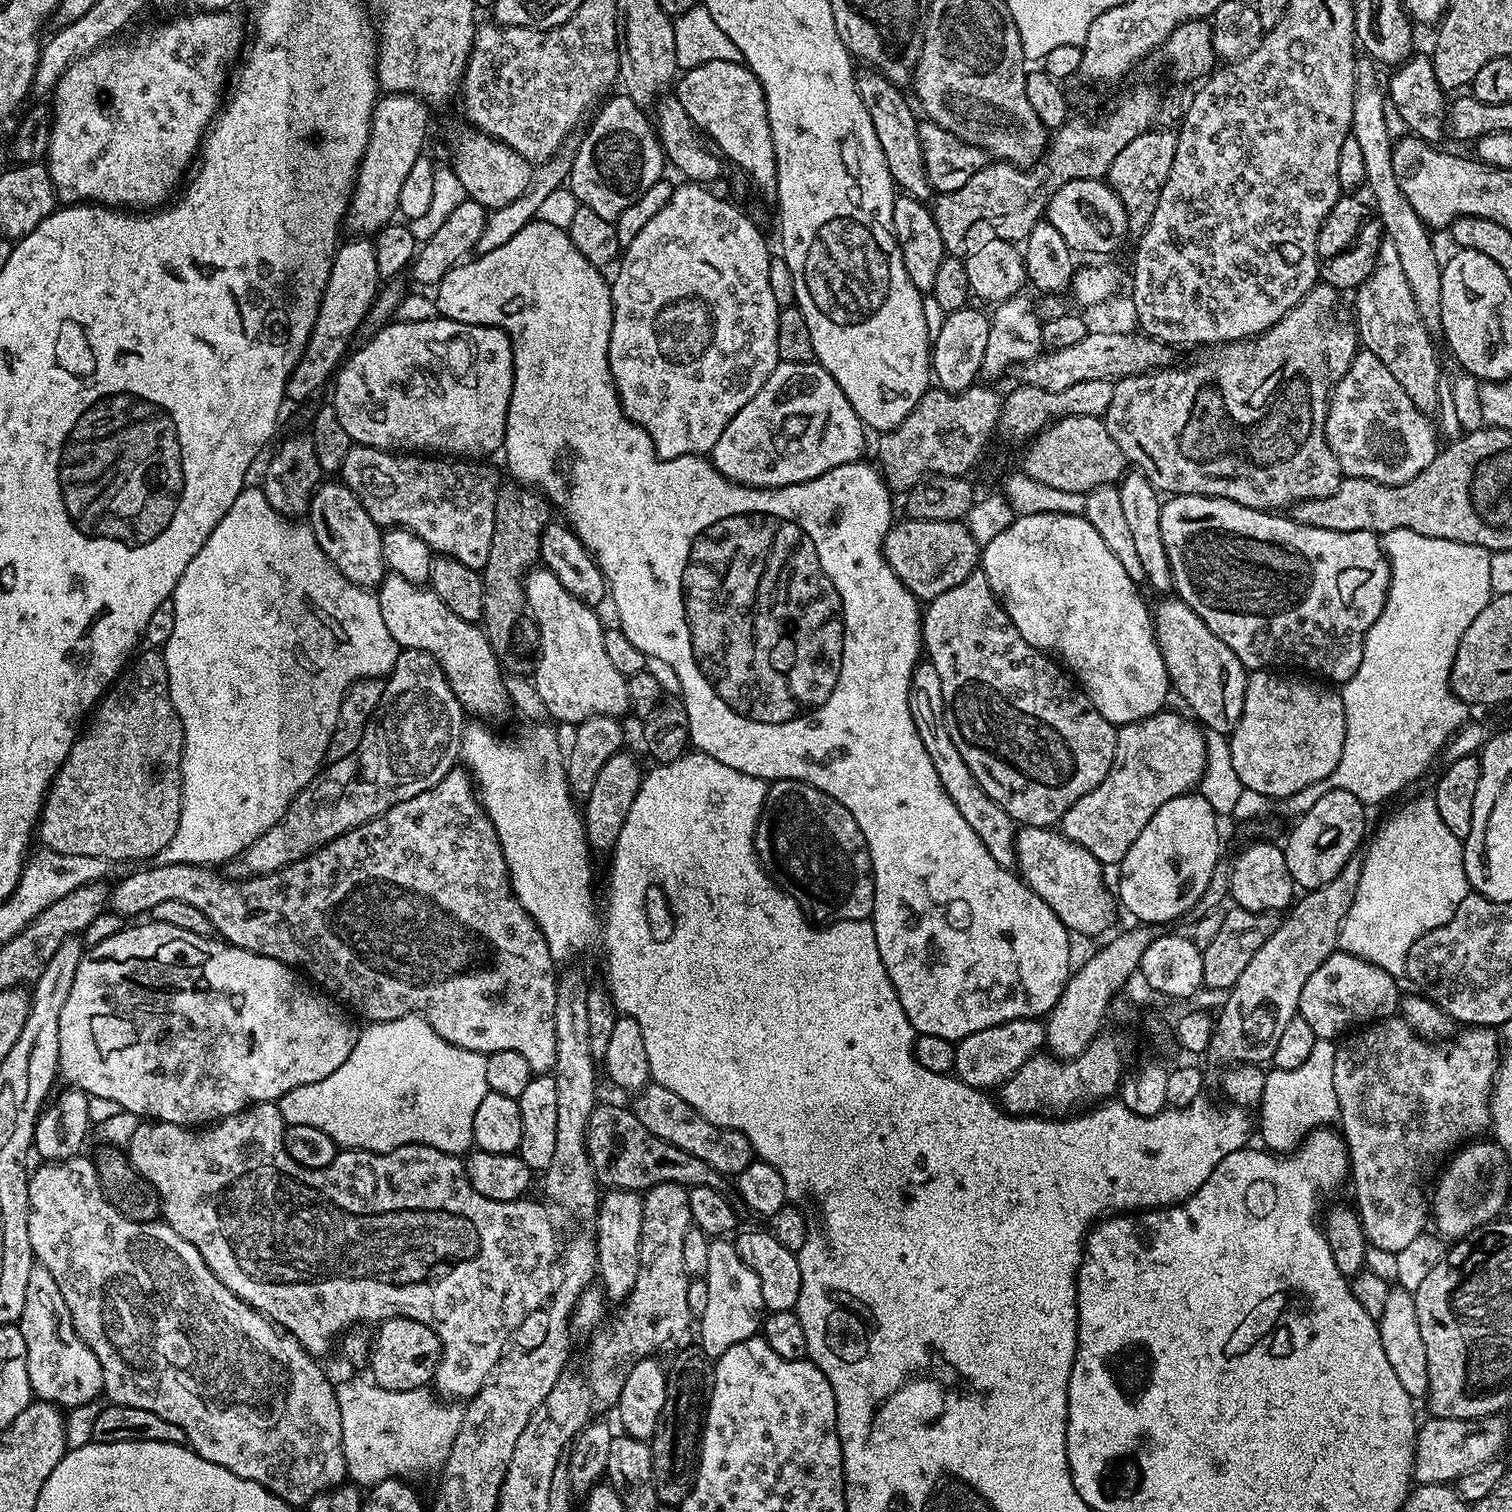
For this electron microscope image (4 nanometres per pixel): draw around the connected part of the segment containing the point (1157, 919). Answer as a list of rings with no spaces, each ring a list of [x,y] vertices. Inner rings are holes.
[[[1199,791],[1187,792],[1184,796],[1170,798],[1146,822],[1142,834],[1134,838],[1134,846],[1126,850],[1124,859],[1118,865],[1120,880],[1116,885],[1121,907],[1124,907],[1138,920],[1139,923],[1150,926],[1156,924],[1168,924],[1171,920],[1176,920],[1179,916],[1184,916],[1187,912],[1191,913],[1196,904],[1203,896],[1203,892],[1210,882],[1211,872],[1221,863],[1220,858],[1220,828],[1218,817],[1215,810],[1206,802],[1206,798],[1201,796]]]

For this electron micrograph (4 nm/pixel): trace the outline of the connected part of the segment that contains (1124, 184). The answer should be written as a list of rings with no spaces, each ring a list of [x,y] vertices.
[[[1149,130],[1142,133],[1134,142],[1130,142],[1110,162],[1110,170],[1106,177],[1108,183],[1124,203],[1128,231],[1139,234],[1146,230],[1150,218],[1154,218],[1154,210],[1158,206],[1158,198],[1162,198],[1162,186],[1166,186],[1166,178],[1170,174],[1170,165],[1174,162],[1176,149],[1176,132],[1156,132]]]

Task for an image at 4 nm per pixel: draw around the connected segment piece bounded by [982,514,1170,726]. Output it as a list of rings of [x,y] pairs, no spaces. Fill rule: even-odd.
[[[1030,514],[1029,516],[1016,516],[1012,524],[1006,526],[1006,530],[1002,530],[1002,534],[998,534],[998,538],[990,538],[990,542],[983,545],[982,571],[985,578],[990,582],[992,593],[1000,601],[1001,608],[1018,630],[1018,634],[1022,634],[1022,638],[1026,638],[1026,642],[1030,642],[1030,646],[1034,646],[1038,651],[1055,657],[1071,673],[1075,683],[1090,698],[1094,710],[1098,710],[1098,714],[1102,714],[1102,718],[1106,718],[1106,722],[1117,726],[1138,722],[1142,718],[1154,715],[1165,707],[1164,699],[1168,696],[1168,690],[1170,692],[1170,681],[1167,666],[1164,665],[1164,659],[1156,641],[1156,630],[1152,626],[1153,613],[1150,611],[1150,604],[1147,604],[1140,597],[1141,589],[1136,587],[1134,582],[1130,580],[1125,567],[1118,562],[1113,551],[1106,546],[1101,535],[1098,534],[1097,530],[1094,530],[1094,527],[1083,515]]]

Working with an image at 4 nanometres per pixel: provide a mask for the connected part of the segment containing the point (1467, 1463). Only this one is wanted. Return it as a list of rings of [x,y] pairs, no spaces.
[[[1493,1414],[1479,1420],[1438,1418],[1432,1416],[1416,1430],[1412,1478],[1416,1484],[1446,1484],[1459,1476],[1497,1459],[1508,1444],[1508,1424],[1505,1417]]]

